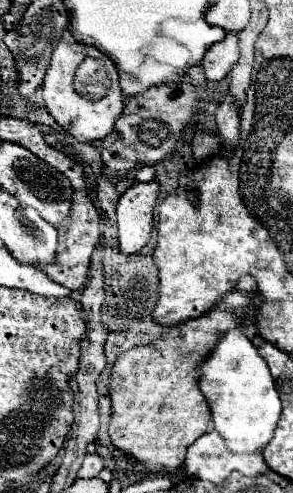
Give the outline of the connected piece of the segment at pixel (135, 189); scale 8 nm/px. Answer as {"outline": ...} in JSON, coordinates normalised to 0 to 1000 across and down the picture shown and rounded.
{"outline":[[[532,367],[464,371],[403,404],[403,489],[423,513],[464,513],[505,493],[539,383]]]}

